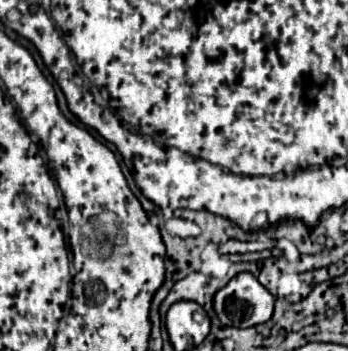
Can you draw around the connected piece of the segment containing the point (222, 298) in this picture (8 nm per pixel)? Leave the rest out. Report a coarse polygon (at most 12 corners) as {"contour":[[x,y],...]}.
{"contour":[[251,273],[215,293],[225,327],[271,319],[275,297]]}

